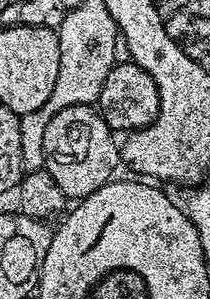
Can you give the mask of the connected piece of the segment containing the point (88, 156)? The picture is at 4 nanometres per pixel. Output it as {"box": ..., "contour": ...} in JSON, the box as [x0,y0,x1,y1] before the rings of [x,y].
{"box":[43,105,121,199],"contour":[[[89,105],[65,107],[65,111],[57,111],[49,119],[43,140],[43,168],[53,175],[64,198],[82,199],[93,195],[93,191],[116,176],[115,168],[121,165],[121,149],[117,141],[115,145],[115,137],[98,108]]]}

